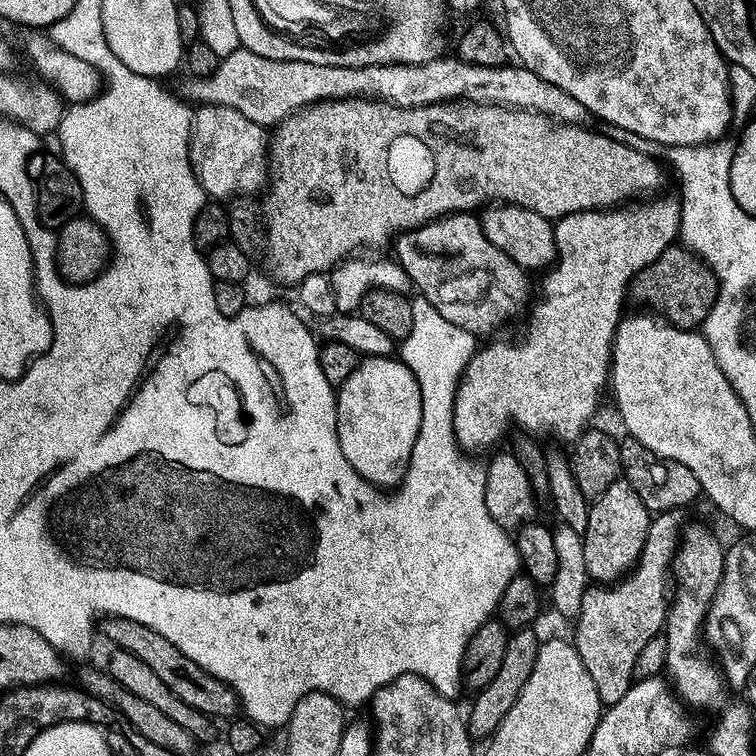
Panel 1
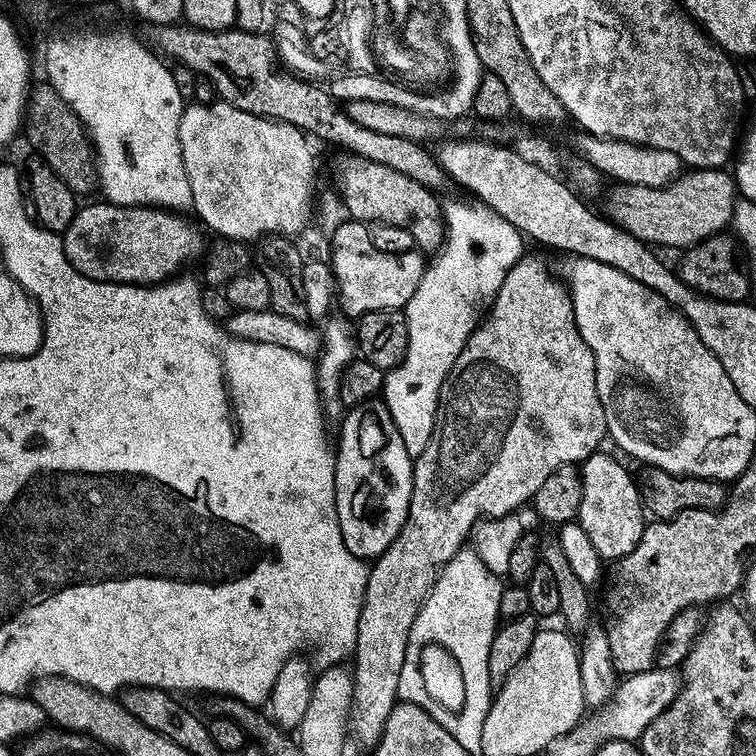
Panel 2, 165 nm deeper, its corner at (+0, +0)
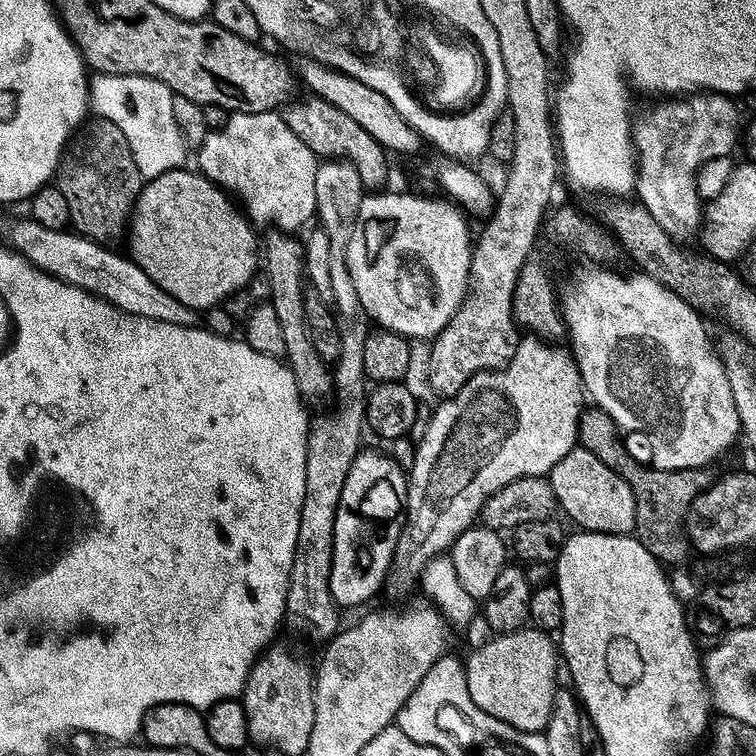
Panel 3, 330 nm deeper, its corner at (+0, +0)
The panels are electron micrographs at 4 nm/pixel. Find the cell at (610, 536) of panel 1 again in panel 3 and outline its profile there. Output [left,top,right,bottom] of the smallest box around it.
[548,447,635,536]

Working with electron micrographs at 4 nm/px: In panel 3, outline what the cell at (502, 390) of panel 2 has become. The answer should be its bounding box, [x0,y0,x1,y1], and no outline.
[390,334,586,581]

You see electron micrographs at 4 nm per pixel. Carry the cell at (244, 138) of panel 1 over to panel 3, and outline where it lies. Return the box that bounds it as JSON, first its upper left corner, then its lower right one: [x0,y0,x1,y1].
[197,111,319,232]

